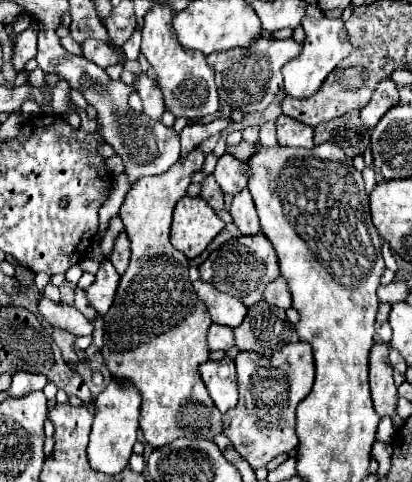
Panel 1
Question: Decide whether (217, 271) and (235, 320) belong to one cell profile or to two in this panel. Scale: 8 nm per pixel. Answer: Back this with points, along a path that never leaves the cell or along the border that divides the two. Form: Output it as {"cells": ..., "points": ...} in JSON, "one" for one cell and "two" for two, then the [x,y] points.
{"cells":"two","points":[[200,279],[208,282],[208,284],[212,284],[218,292],[223,292],[240,299],[248,307]]}

